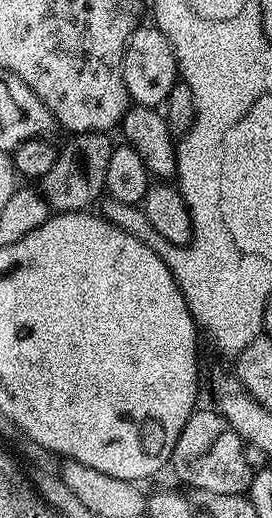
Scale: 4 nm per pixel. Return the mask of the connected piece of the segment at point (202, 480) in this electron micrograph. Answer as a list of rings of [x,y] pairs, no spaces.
[[[198,406],[194,408],[191,418],[187,418],[187,426],[183,426],[179,442],[175,442],[171,469],[183,483],[199,490],[211,490],[211,494],[248,493],[254,469],[245,457],[246,445],[220,412],[209,408]]]

